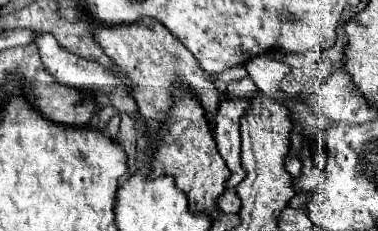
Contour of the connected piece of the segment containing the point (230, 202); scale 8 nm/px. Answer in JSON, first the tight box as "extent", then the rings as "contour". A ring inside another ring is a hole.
{"extent":[217,189,239,213],"contour":[[[227,189],[217,205],[223,213],[239,213],[239,197],[237,193],[233,193],[233,189]]]}

